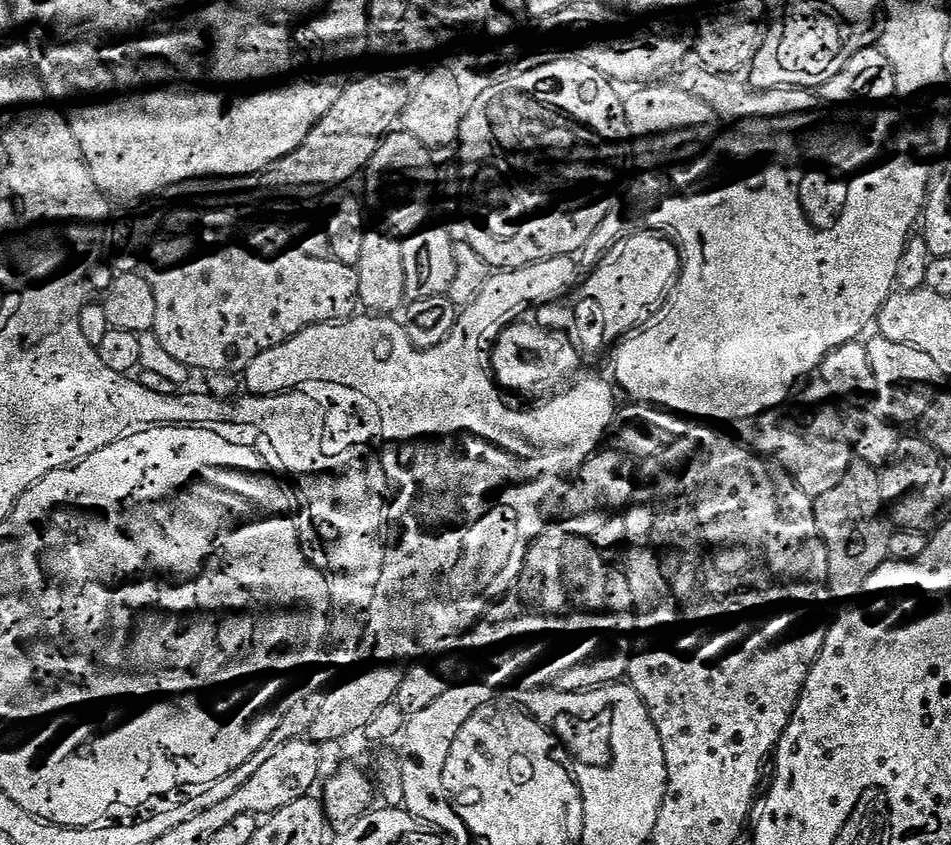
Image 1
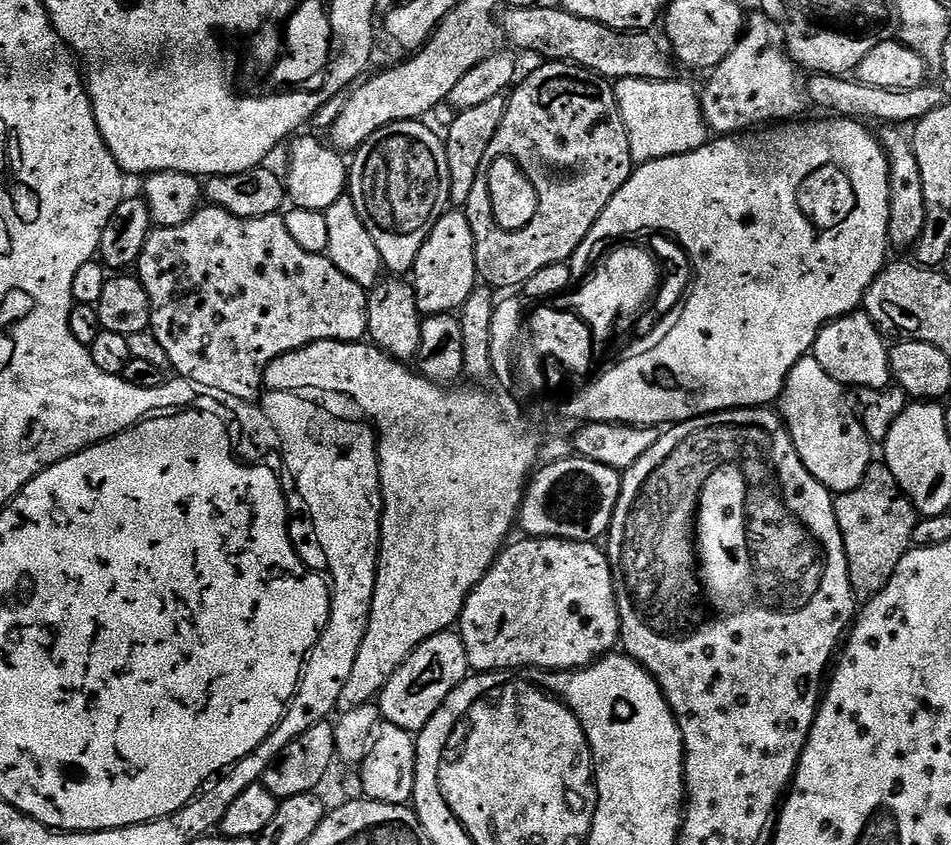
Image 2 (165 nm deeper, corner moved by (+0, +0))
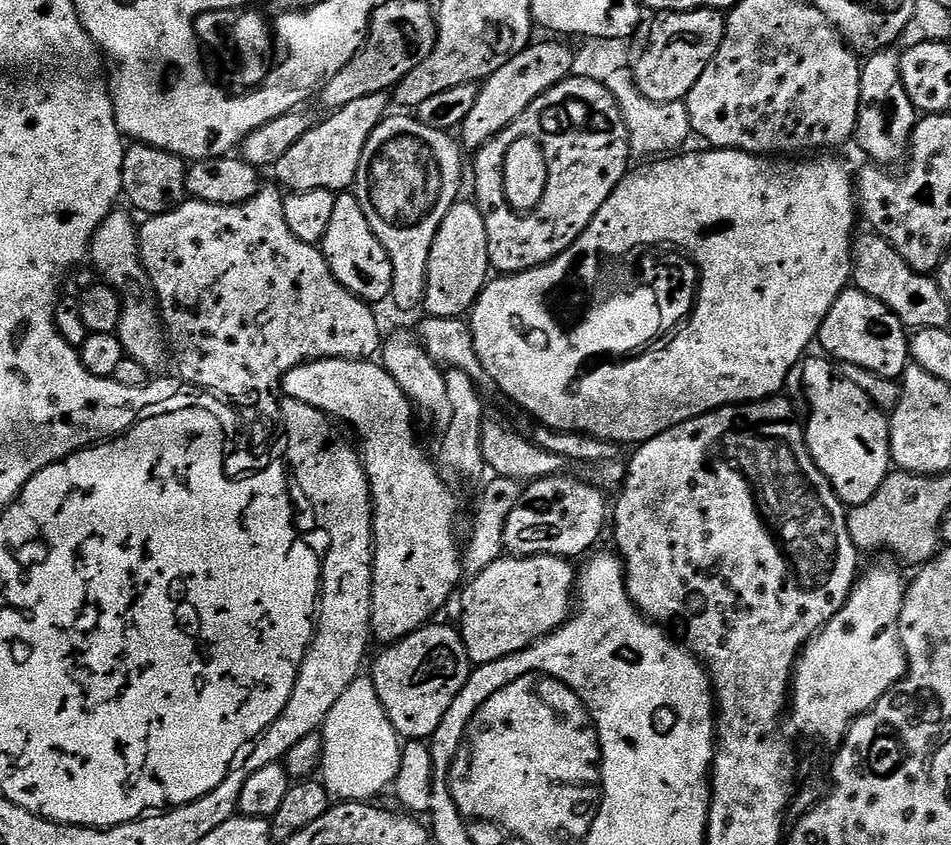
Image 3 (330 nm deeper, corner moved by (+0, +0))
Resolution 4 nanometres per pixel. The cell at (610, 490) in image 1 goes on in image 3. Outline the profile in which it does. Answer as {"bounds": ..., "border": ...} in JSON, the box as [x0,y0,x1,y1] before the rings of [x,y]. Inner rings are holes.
{"bounds":[504,475,610,558],"border":[[[568,475],[533,480],[523,489],[518,504],[506,519],[504,547],[511,555],[577,558],[583,552],[593,551],[591,548],[604,532],[604,523],[609,523],[610,500],[587,479],[575,480]]]}

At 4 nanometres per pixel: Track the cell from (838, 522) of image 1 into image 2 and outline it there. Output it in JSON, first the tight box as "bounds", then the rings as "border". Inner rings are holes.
{"bounds":[834,462,918,601],"border":[[[884,462],[872,463],[860,485],[849,492],[839,493],[834,503],[848,559],[852,593],[857,601],[873,600],[888,585],[894,570],[898,570],[902,558],[913,547],[912,535],[918,519],[916,507],[900,489]]]}

